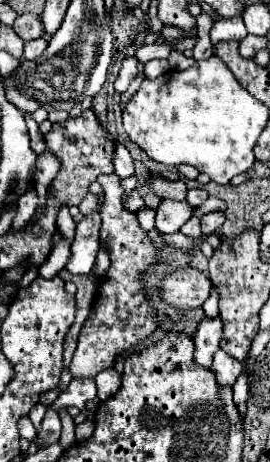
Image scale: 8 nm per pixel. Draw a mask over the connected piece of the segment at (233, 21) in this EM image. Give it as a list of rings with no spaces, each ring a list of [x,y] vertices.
[[[229,18],[229,20],[217,20],[213,22],[213,28],[209,30],[209,38],[213,44],[219,44],[223,40],[235,40],[241,42],[247,36],[247,28],[241,18]]]

